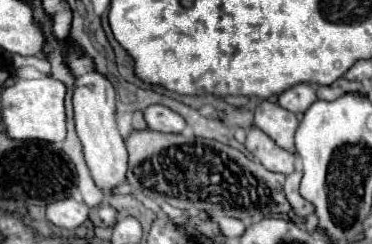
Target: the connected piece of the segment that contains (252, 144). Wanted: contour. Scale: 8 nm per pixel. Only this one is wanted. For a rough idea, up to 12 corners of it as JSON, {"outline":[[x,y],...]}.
{"outline":[[257,127],[247,131],[245,147],[265,169],[289,175],[295,155]]}

